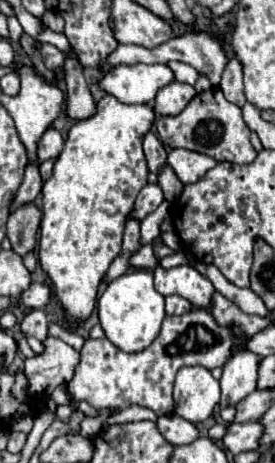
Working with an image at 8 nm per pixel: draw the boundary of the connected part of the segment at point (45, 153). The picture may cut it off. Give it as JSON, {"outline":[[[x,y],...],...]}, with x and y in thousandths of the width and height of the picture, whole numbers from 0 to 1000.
{"outline":[[[175,276],[153,294],[153,302],[138,307],[138,346],[182,346],[182,341],[211,341],[225,328],[233,302],[218,294],[218,285],[204,276]]]}

